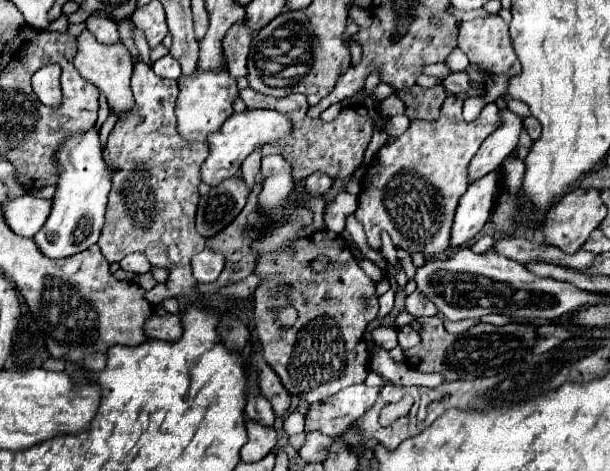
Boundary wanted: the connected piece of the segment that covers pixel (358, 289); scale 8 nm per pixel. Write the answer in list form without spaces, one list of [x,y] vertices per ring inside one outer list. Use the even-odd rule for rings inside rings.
[[[318,231],[312,237],[260,255],[254,273],[260,277],[254,293],[256,333],[262,339],[266,363],[278,373],[286,391],[300,401],[316,403],[336,395],[344,387],[364,383],[370,371],[370,351],[362,333],[378,313],[378,297],[376,283],[354,261],[348,243],[340,235],[334,237],[332,231]],[[320,257],[326,257],[328,265],[318,273],[312,269],[312,261]],[[282,297],[292,299],[300,315],[286,337],[276,341],[272,339],[274,315],[270,307],[278,307]],[[342,341],[346,349],[342,349]]]

